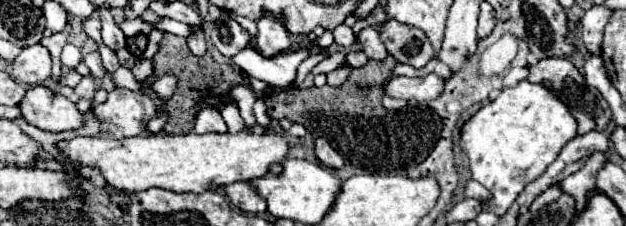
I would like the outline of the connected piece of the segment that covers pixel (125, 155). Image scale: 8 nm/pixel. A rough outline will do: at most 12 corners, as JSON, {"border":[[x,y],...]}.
{"border":[[276,133],[76,137],[128,193],[202,193],[280,173]]}

